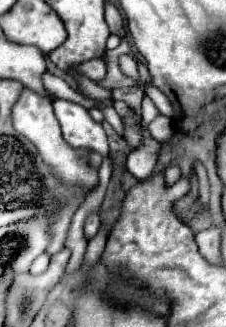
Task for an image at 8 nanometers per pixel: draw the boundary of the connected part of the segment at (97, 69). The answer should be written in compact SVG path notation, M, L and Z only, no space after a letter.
M90 60L90 62L82 62L80 66L74 66L72 70L78 74L84 74L86 78L90 78L94 82L98 82L106 74L106 64L104 64L104 60Z

